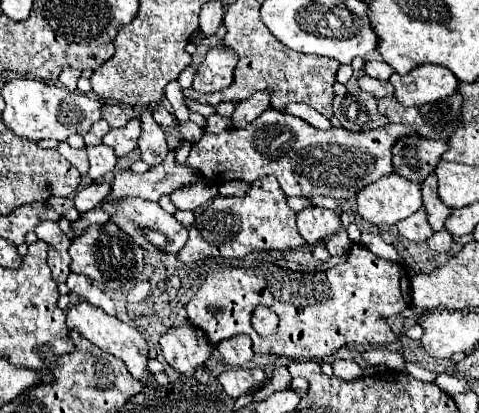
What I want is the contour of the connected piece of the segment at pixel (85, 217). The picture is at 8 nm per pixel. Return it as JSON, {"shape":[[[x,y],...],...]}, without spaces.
{"shape":[[[93,209],[93,211],[87,211],[81,215],[79,221],[71,223],[71,229],[77,231],[79,227],[89,227],[89,225],[99,225],[99,223],[107,223],[109,221],[109,213],[105,213],[103,209]]]}

